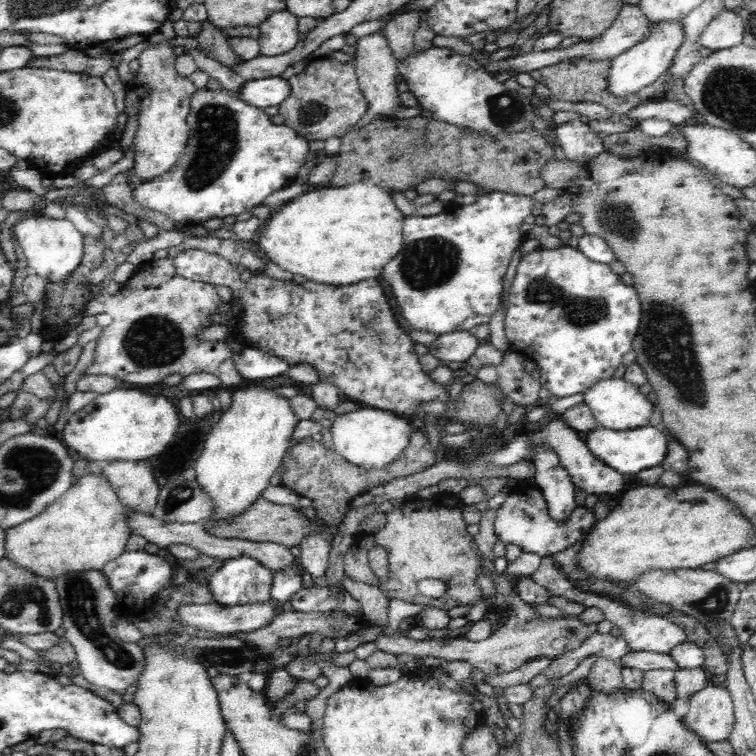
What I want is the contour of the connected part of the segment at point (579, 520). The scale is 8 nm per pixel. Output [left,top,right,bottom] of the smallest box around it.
[493,484,594,557]

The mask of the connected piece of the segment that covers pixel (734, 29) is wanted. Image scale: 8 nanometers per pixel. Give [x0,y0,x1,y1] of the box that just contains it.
[700,11,745,51]

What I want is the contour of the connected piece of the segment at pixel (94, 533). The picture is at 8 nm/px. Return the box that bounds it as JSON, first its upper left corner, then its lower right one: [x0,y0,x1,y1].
[6,474,133,579]

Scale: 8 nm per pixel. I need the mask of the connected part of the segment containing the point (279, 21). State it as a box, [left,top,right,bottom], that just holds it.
[258,9,299,57]

